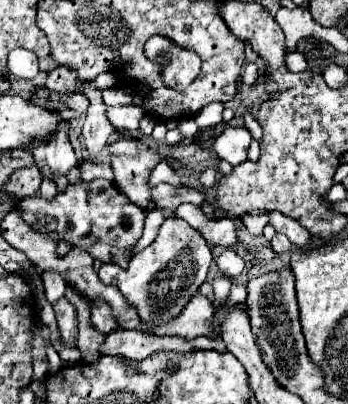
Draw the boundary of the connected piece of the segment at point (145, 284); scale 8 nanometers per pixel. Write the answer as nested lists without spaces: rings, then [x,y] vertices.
[[[169,216],[161,224],[153,244],[147,246],[143,252],[131,256],[127,268],[121,268],[113,262],[101,264],[99,278],[103,284],[117,286],[123,292],[123,296],[131,304],[135,304],[143,320],[161,324],[177,316],[177,312],[181,312],[181,308],[189,302],[189,296],[197,294],[199,286],[207,276],[211,262],[213,256],[205,238],[185,220],[177,216]]]

